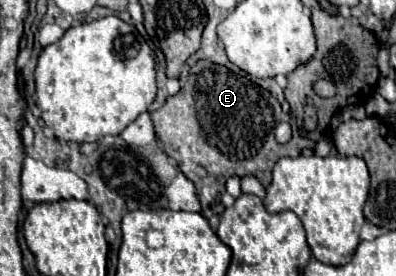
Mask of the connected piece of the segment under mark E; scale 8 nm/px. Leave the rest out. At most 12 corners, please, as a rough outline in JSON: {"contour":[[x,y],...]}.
{"contour":[[205,59],[151,119],[203,209],[225,181],[267,187],[279,101]]}

